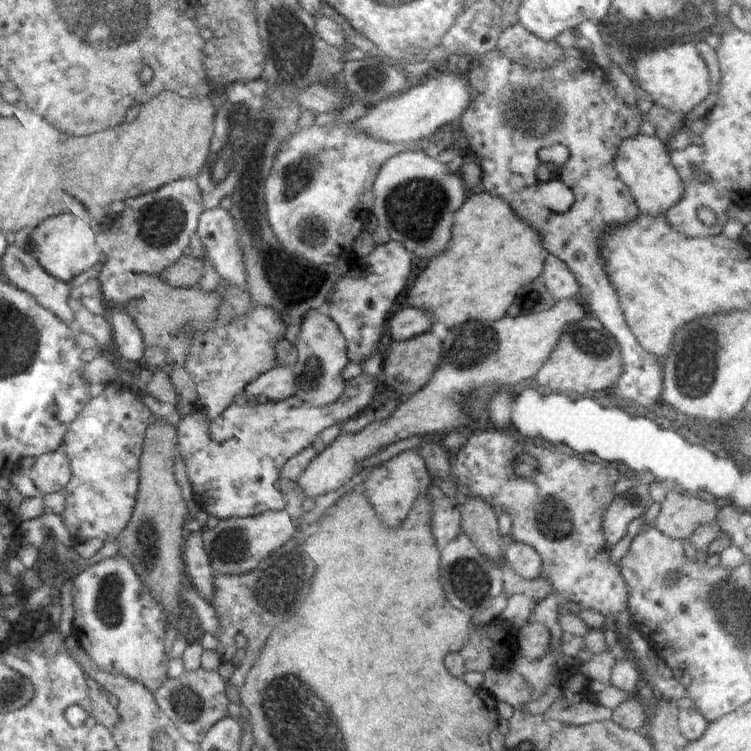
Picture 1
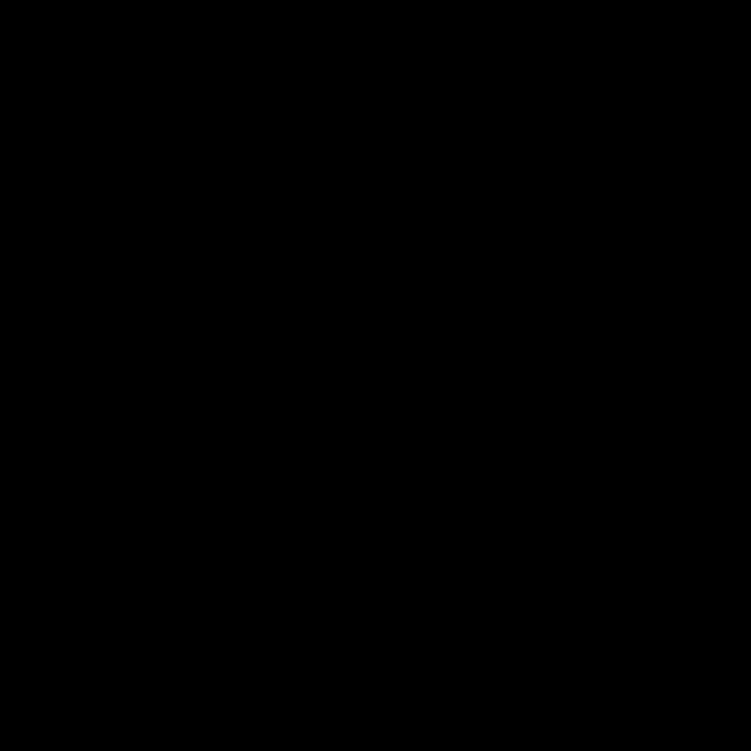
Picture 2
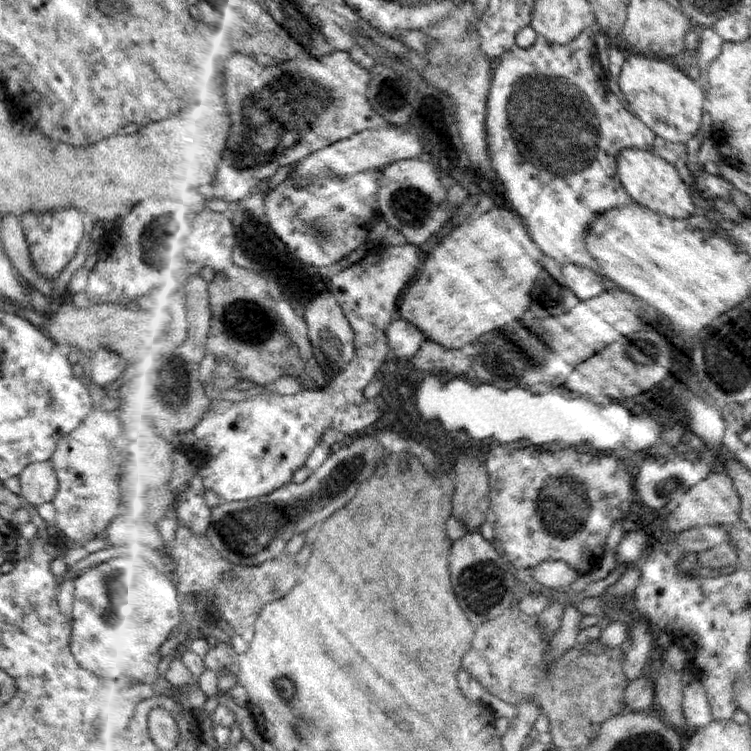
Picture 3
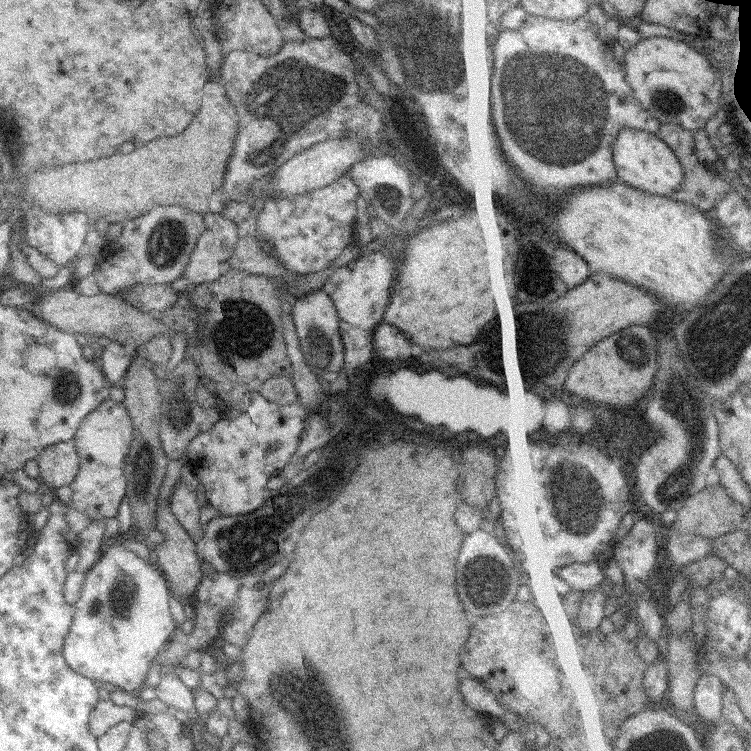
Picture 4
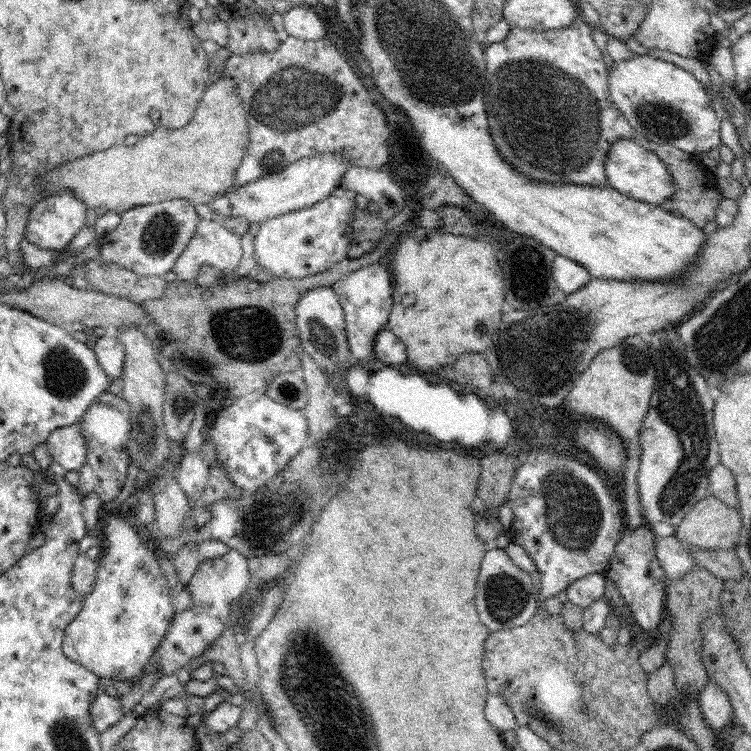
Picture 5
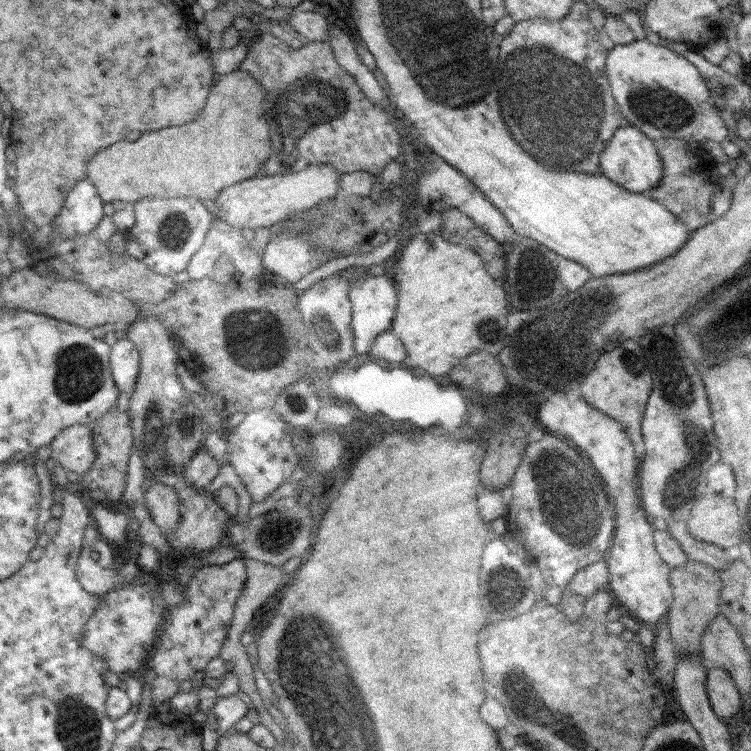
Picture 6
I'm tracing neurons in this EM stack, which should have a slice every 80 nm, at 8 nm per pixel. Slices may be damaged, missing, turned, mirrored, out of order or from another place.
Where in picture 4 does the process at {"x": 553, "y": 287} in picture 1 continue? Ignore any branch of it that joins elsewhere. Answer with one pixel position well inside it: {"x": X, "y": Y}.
{"x": 573, "y": 271}

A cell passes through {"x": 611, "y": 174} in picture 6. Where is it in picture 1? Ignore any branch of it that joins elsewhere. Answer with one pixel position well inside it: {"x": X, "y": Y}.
{"x": 644, "y": 163}

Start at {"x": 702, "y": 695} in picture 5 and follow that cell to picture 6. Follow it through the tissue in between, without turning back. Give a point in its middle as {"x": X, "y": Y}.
{"x": 722, "y": 688}

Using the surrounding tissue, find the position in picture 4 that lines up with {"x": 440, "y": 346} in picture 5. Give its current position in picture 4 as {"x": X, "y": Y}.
{"x": 438, "y": 339}

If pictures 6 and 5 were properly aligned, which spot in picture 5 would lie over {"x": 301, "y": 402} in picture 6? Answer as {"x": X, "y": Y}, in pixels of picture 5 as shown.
{"x": 294, "y": 392}

